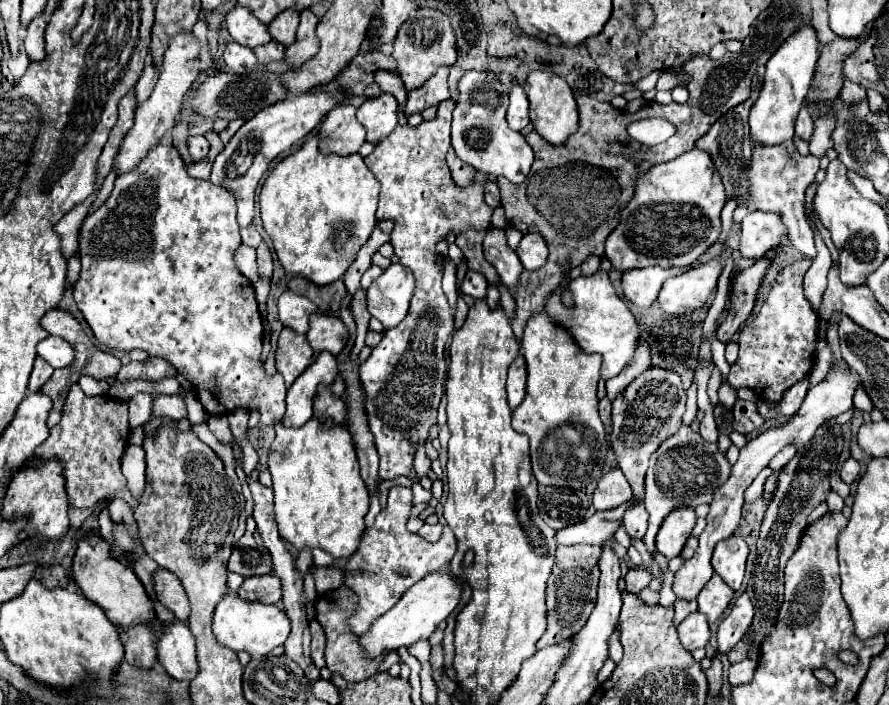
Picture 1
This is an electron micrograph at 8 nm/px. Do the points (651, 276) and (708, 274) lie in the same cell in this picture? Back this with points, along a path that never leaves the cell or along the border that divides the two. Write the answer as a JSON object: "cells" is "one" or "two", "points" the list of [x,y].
{"cells":"two","points":[[657,302],[662,285],[669,278],[681,275],[687,270],[700,265]]}

